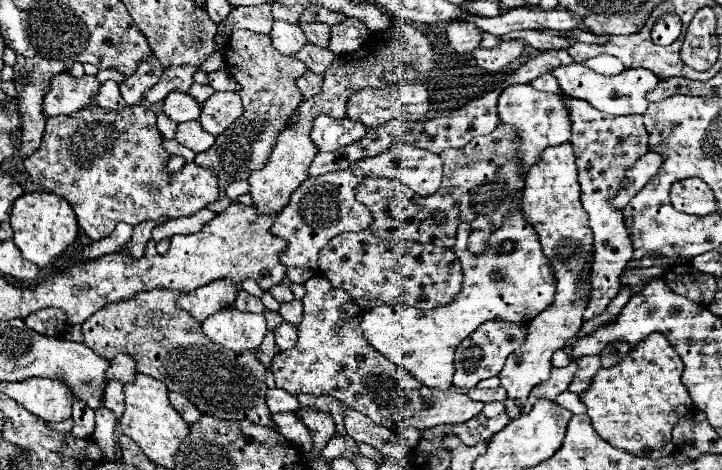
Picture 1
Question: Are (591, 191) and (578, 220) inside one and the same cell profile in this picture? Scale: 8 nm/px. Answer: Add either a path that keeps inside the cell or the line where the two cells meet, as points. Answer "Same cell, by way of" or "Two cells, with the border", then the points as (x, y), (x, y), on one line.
Two cells, with the border (569, 142), (573, 147), (576, 165), (578, 166), (581, 202), (584, 209), (588, 212), (589, 226), (594, 234), (594, 260), (591, 274)

